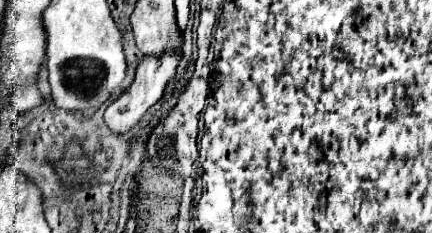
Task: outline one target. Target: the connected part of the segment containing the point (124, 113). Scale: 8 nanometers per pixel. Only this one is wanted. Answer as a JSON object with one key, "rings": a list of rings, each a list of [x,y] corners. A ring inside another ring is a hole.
{"rings":[[[172,55],[162,57],[162,59],[156,59],[156,57],[144,57],[144,59],[142,59],[142,63],[140,63],[138,69],[136,69],[136,75],[134,75],[132,85],[130,85],[114,103],[110,103],[108,109],[106,109],[106,113],[104,113],[104,121],[106,121],[106,125],[108,125],[108,129],[110,129],[112,133],[124,135],[124,133],[132,131],[132,129],[140,123],[140,119],[146,115],[146,111],[148,111],[150,107],[154,107],[156,103],[160,103],[168,81],[170,81],[170,79],[174,77],[174,73],[176,73],[178,61],[180,61],[180,57],[172,57]]]}

